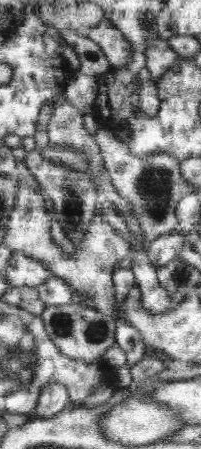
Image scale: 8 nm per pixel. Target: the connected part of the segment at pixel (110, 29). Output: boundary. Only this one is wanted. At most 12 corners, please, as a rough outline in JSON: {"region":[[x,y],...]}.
{"region":[[103,20],[87,37],[100,46],[112,68],[132,60],[130,43]]}

